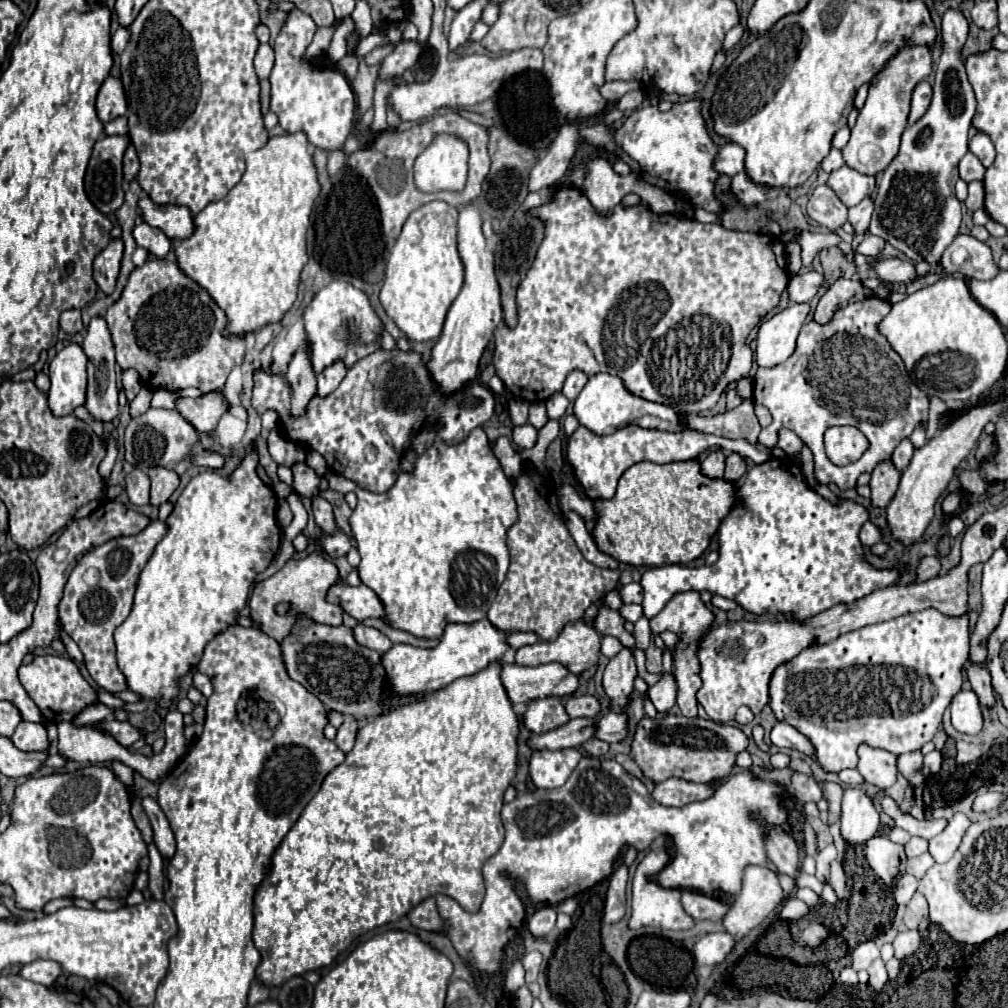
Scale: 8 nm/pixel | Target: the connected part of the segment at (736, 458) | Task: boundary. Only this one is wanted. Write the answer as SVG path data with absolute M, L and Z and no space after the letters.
M730 454L726 458L726 470L724 470L724 480L728 482L734 482L734 480L740 480L746 472L746 462L740 454Z

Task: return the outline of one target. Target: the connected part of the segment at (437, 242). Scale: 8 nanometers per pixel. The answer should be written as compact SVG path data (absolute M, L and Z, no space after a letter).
M430 202L414 210L398 236L380 290L380 302L396 326L414 342L436 340L446 312L464 284L464 266L456 248L458 210L446 202Z

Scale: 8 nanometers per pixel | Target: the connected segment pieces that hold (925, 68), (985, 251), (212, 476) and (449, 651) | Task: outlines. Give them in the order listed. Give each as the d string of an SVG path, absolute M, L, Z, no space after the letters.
M902 46L886 66L874 76L868 100L860 110L858 122L852 128L848 144L842 148L844 162L868 176L882 172L892 158L898 154L900 136L906 128L906 118L910 112L910 94L918 82L922 82L932 72L932 56L928 46Z
M956 234L956 238L952 240L952 244L946 248L946 252L942 256L942 266L944 266L944 274L926 276L926 278L918 280L916 284L912 284L908 288L908 292L920 290L928 284L934 284L938 278L952 276L954 272L960 272L966 278L990 280L1000 270L992 258L992 250L984 242L976 240L970 234Z
M256 446L240 460L230 476L220 476L214 470L196 474L174 504L166 520L168 532L154 548L146 568L140 574L134 606L128 618L116 628L116 658L118 668L128 680L128 688L144 700L156 700L160 706L170 706L178 696L178 678L196 668L204 646L228 626L236 624L238 612L246 606L256 574L264 572L280 548L282 530L276 522L276 494L256 474Z
M488 618L472 624L448 624L436 648L416 648L410 644L394 644L386 654L382 654L382 662L388 674L390 690L398 696L404 694L430 694L436 692L456 678L472 676L484 670L488 664L498 662L504 652L510 650L506 642L510 634L504 630L496 630Z

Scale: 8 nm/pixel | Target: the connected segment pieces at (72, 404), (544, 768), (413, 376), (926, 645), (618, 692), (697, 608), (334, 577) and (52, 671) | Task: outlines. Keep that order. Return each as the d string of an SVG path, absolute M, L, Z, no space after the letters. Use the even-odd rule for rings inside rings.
M68 344L50 362L52 388L48 392L48 404L50 404L50 410L56 416L72 414L74 408L78 408L78 406L82 406L86 402L86 362L88 362L88 358L86 358L80 344Z
M564 748L564 750L536 750L530 756L528 762L528 772L530 772L530 780L534 782L536 788L560 788L564 786L564 782L568 780L568 776L572 774L572 770L578 766L582 754L576 748Z
M398 348L392 352L376 350L360 358L356 364L348 368L348 374L344 376L340 386L332 394L328 394L328 398L320 398L316 394L312 402L308 402L308 410L304 410L302 416L290 414L290 396L292 396L292 390L282 374L264 372L264 370L254 372L254 390L252 390L254 410L258 414L264 414L266 410L278 412L282 430L290 442L304 448L306 452L314 450L326 456L324 460L328 462L328 468L334 474L342 474L346 480L352 480L362 490L368 490L374 494L384 494L394 486L400 472L402 456L406 452L412 452L410 450L412 434L416 434L416 430L422 430L424 426L436 426L438 440L448 442L448 446L460 444L468 436L468 432L482 426L494 414L494 404L496 404L494 394L480 382L470 382L468 386L460 388L456 394L440 394L440 388L436 386L436 382L432 382L432 376L428 374L428 366L422 354L414 350L402 352Z
M934 608L852 630L830 644L806 648L790 662L778 666L770 680L770 706L780 722L784 714L784 722L796 726L810 738L816 748L816 762L830 772L856 768L856 748L864 742L872 748L896 754L920 750L934 738L942 724L944 710L962 686L962 670L968 660L968 638L968 614L952 618Z
M624 648L614 658L610 658L602 678L602 686L610 700L610 708L622 710L628 704L628 698L634 690L636 676L638 676L638 670L636 670L630 648Z
M694 590L674 594L668 600L668 604L664 606L664 610L650 620L652 630L672 630L678 636L676 652L674 652L674 668L676 668L676 680L678 680L678 702L676 704L680 706L682 714L688 718L696 716L696 706L698 706L696 692L702 686L700 676L698 676L700 662L696 662L696 650L698 650L698 644L702 642L704 634L708 634L708 630L712 628L714 620L716 620L716 616L712 614L712 610L700 600L700 592L694 592Z
M312 552L306 558L290 558L272 578L260 582L254 586L254 592L250 596L250 618L260 626L260 630L264 634L268 634L274 640L282 640L284 636L290 634L292 624L296 622L296 614L304 612L310 618L314 618L316 622L322 624L330 624L330 626L338 626L342 622L342 608L338 604L332 604L326 600L328 590L340 582L338 576L338 568L332 560L328 560L322 552ZM280 602L290 602L292 604L292 612L286 616L278 616L274 612L274 606Z
M36 656L30 664L20 666L20 682L26 688L28 696L34 700L34 704L40 708L44 720L48 722L70 722L74 716L78 716L86 706L96 704L98 696L94 688L82 678L78 666L64 656Z

